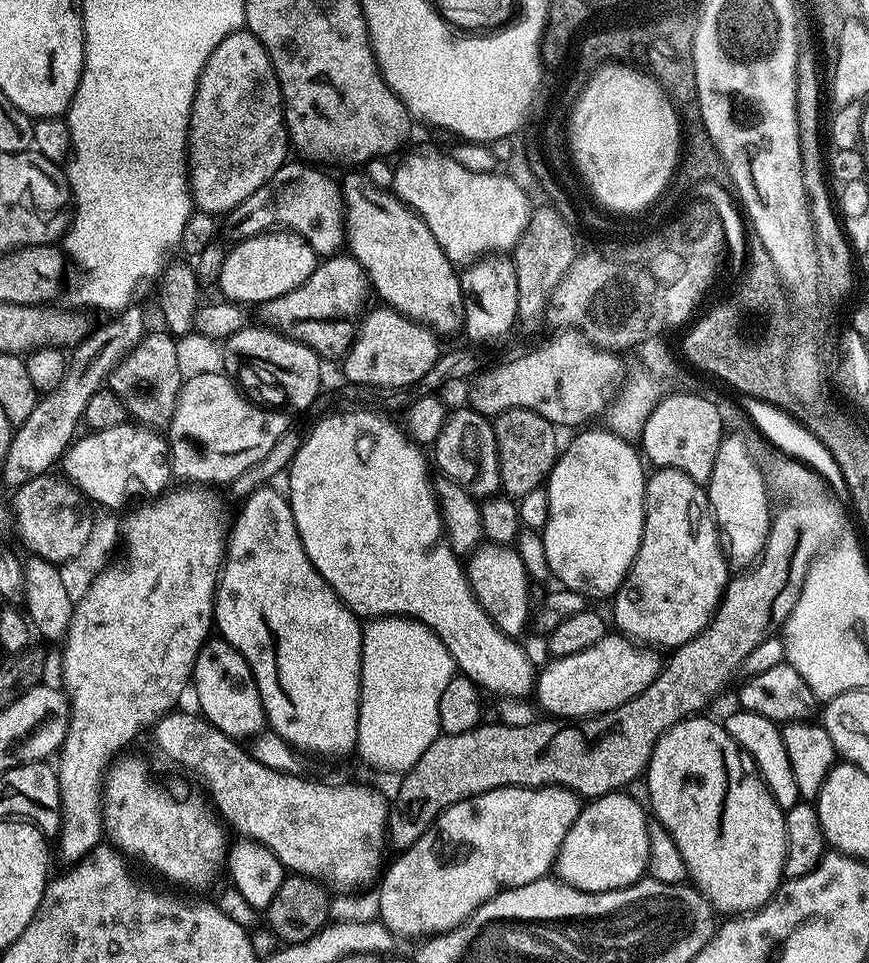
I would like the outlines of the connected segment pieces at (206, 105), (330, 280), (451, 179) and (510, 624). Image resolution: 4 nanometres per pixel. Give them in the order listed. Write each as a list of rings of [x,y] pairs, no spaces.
[[[247,30],[230,33],[225,40],[218,42],[218,46],[210,54],[206,66],[196,83],[196,93],[193,96],[192,112],[188,118],[188,146],[186,149],[186,163],[188,166],[188,191],[191,193],[193,205],[199,211],[207,214],[228,214],[243,202],[264,183],[266,183],[282,167],[290,156],[288,131],[284,128],[284,99],[280,97],[280,83],[276,81],[276,71],[272,69],[270,58],[266,50],[254,38],[254,34]]]
[[[337,254],[317,263],[305,284],[299,284],[294,290],[278,298],[259,305],[259,323],[271,331],[279,332],[298,340],[316,351],[317,356],[338,356],[344,358],[354,343],[352,320],[364,308],[364,291],[369,291],[370,281],[364,267],[348,254]]]
[[[432,144],[414,147],[393,169],[391,191],[427,224],[427,228],[454,264],[467,263],[489,252],[506,252],[515,247],[527,231],[532,202],[512,179],[496,172],[474,172],[454,162],[452,156]]]
[[[491,542],[481,543],[467,557],[466,577],[468,586],[482,606],[482,610],[486,610],[490,619],[508,636],[519,637],[518,634],[523,630],[524,624],[526,628],[530,620],[530,608],[528,612],[530,577],[522,566],[522,558],[518,558],[515,547]]]

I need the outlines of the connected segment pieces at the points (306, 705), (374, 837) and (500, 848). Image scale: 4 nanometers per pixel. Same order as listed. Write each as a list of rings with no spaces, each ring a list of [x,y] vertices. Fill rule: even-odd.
[[[272,486],[256,489],[243,501],[244,509],[240,517],[234,520],[230,530],[230,543],[226,549],[226,560],[221,573],[220,582],[216,585],[216,610],[214,624],[219,635],[230,646],[234,646],[246,658],[250,670],[256,679],[256,685],[262,698],[264,718],[267,727],[277,732],[284,741],[297,753],[313,752],[316,756],[348,756],[356,752],[358,738],[358,718],[360,717],[360,651],[362,650],[362,624],[355,612],[341,600],[336,591],[318,574],[314,562],[306,554],[302,546],[302,538],[298,534],[298,526],[292,517],[292,505],[288,503],[283,491],[275,492]]]
[[[173,710],[168,715],[163,716],[162,719],[154,726],[154,733],[156,732],[156,740],[162,744],[163,750],[174,760],[178,760],[182,764],[193,768],[198,772],[208,783],[209,788],[212,790],[215,802],[222,808],[220,809],[221,815],[223,814],[236,826],[240,831],[241,837],[257,840],[260,843],[267,845],[273,854],[284,865],[289,873],[311,877],[320,884],[327,886],[333,893],[336,892],[356,892],[359,888],[368,888],[377,883],[382,876],[382,866],[380,868],[380,859],[384,856],[384,840],[386,844],[386,837],[389,835],[388,819],[390,817],[390,800],[383,796],[376,788],[367,788],[364,784],[319,784],[316,780],[303,780],[300,774],[293,774],[291,772],[279,772],[270,766],[262,766],[262,762],[258,762],[247,751],[244,752],[238,748],[237,744],[231,737],[217,731],[213,724],[208,723],[203,716],[192,712],[180,712],[181,710]]]
[[[549,786],[546,788],[499,788],[498,790],[490,790],[486,794],[478,794],[474,798],[466,798],[462,802],[450,806],[438,817],[431,828],[425,830],[422,834],[422,838],[418,838],[409,848],[403,849],[403,851],[399,853],[401,856],[393,862],[389,870],[387,867],[387,870],[383,873],[382,879],[378,884],[378,888],[381,888],[380,912],[378,912],[379,919],[384,921],[389,932],[396,938],[400,938],[400,936],[422,936],[420,938],[431,938],[460,927],[460,925],[463,924],[465,920],[470,919],[487,900],[493,900],[501,890],[505,888],[517,888],[518,886],[529,884],[535,880],[545,879],[545,877],[549,875],[558,850],[562,846],[562,838],[566,838],[570,826],[574,826],[581,807],[581,797],[571,789],[561,786]]]

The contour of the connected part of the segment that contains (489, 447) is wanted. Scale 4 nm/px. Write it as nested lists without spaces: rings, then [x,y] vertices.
[[[472,407],[456,408],[444,417],[444,425],[438,434],[434,445],[436,451],[436,464],[441,468],[443,475],[452,480],[458,486],[462,486],[474,498],[484,498],[495,493],[500,488],[500,467],[498,466],[498,454],[496,453],[496,435],[492,429],[492,420],[475,412]]]

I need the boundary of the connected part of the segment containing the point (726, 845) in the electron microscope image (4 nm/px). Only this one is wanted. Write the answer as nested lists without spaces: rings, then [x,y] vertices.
[[[696,714],[691,718],[682,720],[669,728],[661,736],[660,740],[654,746],[652,757],[646,769],[646,781],[648,780],[648,800],[650,812],[661,826],[668,831],[670,838],[674,838],[674,846],[678,846],[678,854],[682,854],[682,862],[686,862],[688,871],[687,879],[691,881],[697,892],[708,902],[717,913],[728,912],[724,914],[751,914],[764,907],[771,901],[776,894],[776,889],[780,887],[785,879],[784,859],[786,858],[786,826],[784,825],[785,809],[774,802],[770,790],[764,784],[756,770],[754,761],[741,750],[730,738],[730,734],[724,729],[723,723],[715,724],[712,720],[707,720],[704,714]]]

